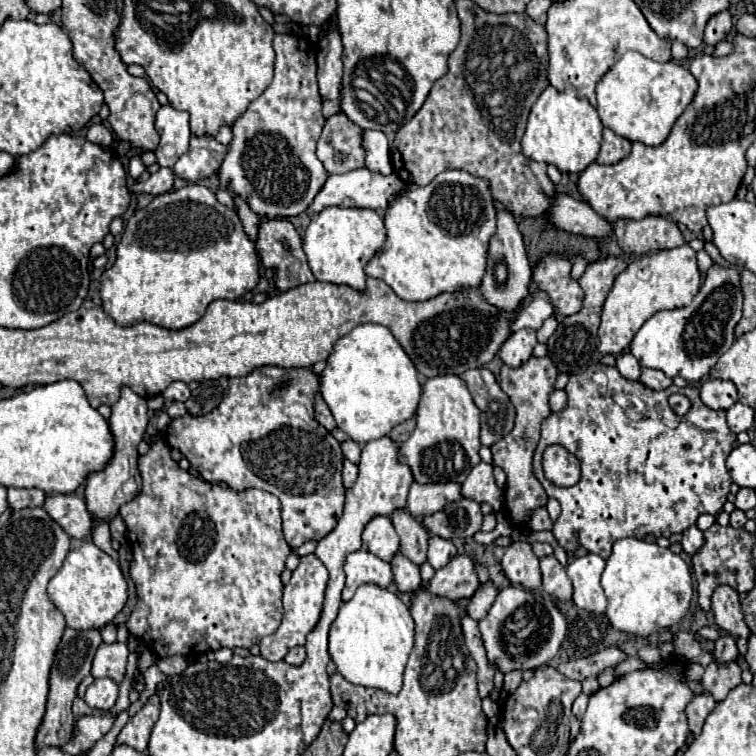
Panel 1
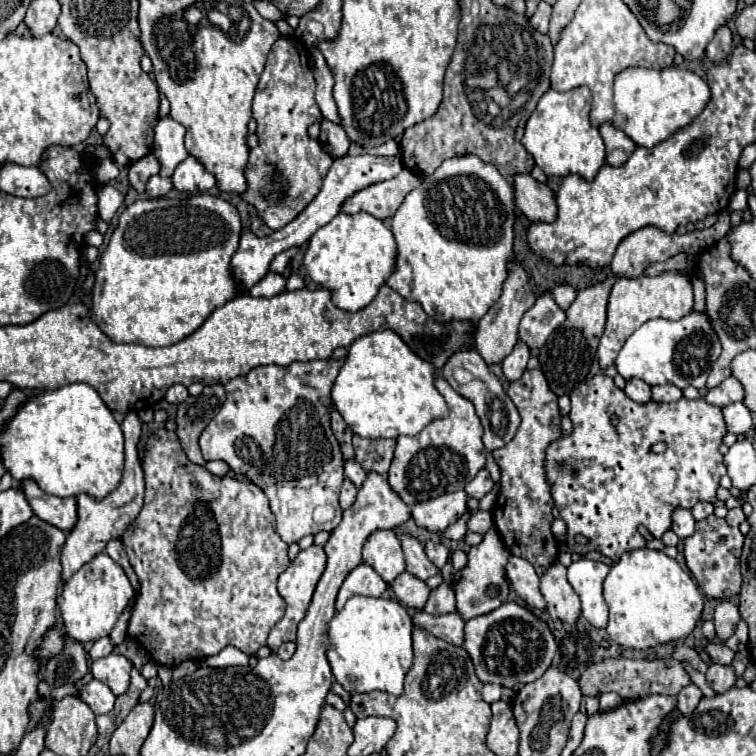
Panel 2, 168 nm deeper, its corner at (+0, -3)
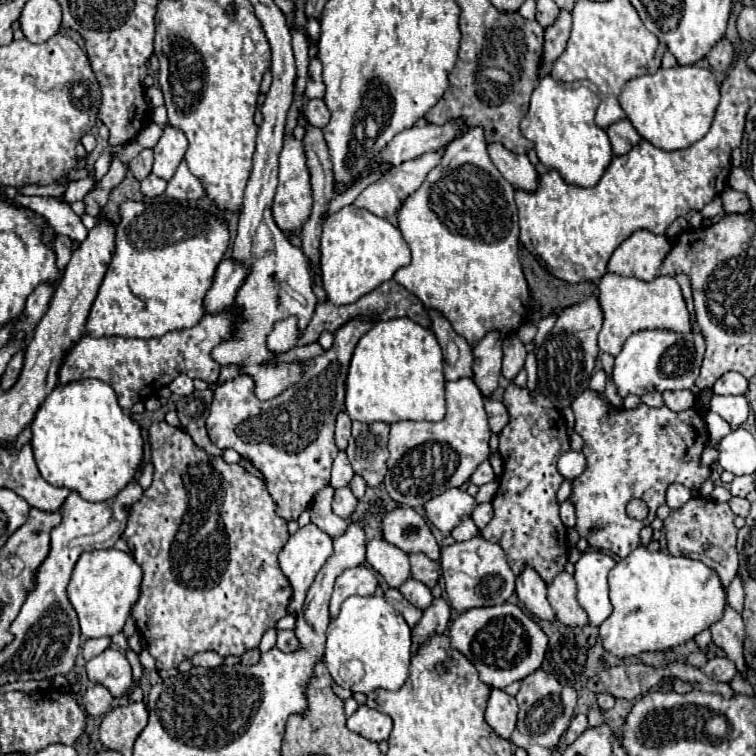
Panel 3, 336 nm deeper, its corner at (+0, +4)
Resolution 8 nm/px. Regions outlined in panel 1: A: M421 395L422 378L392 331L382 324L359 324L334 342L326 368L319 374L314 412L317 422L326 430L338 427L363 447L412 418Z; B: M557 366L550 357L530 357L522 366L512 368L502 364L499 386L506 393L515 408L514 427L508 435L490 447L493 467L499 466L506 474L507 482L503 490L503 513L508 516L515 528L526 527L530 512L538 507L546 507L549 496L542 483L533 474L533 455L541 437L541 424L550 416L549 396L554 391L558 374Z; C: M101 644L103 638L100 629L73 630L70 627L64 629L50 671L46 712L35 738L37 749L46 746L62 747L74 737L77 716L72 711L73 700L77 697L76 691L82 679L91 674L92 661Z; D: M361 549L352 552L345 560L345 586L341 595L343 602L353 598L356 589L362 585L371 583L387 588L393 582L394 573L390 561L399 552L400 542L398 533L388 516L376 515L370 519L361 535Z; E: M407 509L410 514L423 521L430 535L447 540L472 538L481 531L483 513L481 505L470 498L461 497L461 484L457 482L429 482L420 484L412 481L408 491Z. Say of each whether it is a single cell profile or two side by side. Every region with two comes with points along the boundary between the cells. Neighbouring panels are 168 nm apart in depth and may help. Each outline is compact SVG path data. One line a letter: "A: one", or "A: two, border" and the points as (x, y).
A: two, border (320, 393), (329, 410), (337, 426)
B: one
C: one
D: two, border (361, 549), (367, 549), (389, 563)
E: two, border (461, 497), (450, 501), (442, 509), (420, 518)

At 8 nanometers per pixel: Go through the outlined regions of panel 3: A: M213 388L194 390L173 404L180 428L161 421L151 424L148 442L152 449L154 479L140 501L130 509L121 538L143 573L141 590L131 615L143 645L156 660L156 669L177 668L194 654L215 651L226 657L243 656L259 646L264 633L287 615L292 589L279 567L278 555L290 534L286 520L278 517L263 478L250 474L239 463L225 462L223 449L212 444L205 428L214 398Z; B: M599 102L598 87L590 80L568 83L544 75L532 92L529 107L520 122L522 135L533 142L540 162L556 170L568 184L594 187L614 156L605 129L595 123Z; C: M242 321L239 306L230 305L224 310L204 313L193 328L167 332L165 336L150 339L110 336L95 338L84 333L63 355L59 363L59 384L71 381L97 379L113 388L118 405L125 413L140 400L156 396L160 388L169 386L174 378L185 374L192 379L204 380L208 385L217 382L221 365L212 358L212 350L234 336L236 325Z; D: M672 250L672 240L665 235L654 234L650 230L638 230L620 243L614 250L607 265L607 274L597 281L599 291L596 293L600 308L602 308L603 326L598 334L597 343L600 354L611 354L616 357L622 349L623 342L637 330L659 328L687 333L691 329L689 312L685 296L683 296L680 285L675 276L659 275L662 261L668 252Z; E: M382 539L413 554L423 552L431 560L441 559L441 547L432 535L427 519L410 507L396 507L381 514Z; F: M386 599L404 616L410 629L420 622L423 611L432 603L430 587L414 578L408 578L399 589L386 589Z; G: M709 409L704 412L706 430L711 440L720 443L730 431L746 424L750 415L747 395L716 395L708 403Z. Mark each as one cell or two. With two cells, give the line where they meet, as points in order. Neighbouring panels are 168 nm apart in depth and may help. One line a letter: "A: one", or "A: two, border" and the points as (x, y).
A: two, border (180, 426), (196, 445), (212, 455), (221, 457)
B: one
C: one
D: two, border (607, 272), (612, 271), (619, 275), (637, 277), (646, 281), (658, 275)
E: one
F: two, border (399, 589), (398, 591), (404, 597), (422, 611)
G: two, border (709, 409), (717, 413), (732, 430)

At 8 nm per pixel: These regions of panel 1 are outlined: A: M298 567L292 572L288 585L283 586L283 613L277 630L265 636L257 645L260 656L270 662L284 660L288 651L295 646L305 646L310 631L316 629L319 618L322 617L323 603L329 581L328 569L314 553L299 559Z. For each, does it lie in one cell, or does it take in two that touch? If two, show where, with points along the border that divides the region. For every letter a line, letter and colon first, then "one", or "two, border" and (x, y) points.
A: one

